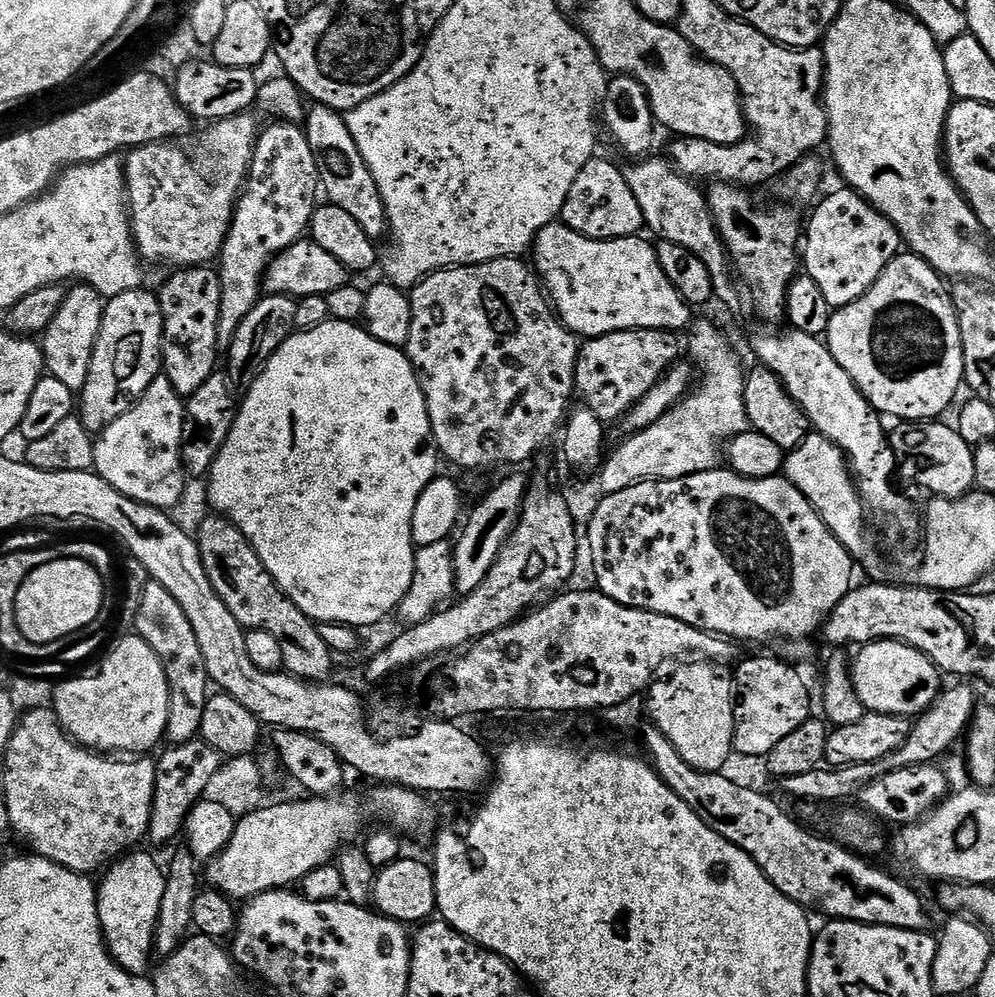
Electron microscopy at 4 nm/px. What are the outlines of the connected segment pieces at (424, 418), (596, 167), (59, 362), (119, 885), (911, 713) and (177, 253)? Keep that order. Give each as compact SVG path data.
M329 318L322 326L314 326L314 330L293 331L288 340L280 344L280 349L264 363L258 378L247 388L245 396L248 397L239 405L234 426L207 481L208 500L216 507L213 509L231 524L238 526L242 534L246 534L258 558L262 558L262 566L266 566L276 585L292 599L298 610L305 612L314 622L346 624L350 628L365 630L371 624L386 619L391 612L393 615L410 590L410 582L414 578L417 549L412 543L414 506L418 506L422 490L426 490L429 482L438 475L438 449L432 439L428 407L407 355L399 348L378 342L359 323L351 324Z
M594 158L582 166L578 178L574 178L574 186L570 186L570 194L566 194L559 219L570 230L595 240L637 235L644 228L642 206L638 206L638 198L634 198L634 190L630 190L621 165L600 159Z
M80 282L72 287L67 289L58 314L54 314L54 322L42 333L42 347L47 375L58 378L58 382L70 386L72 392L79 393L86 386L86 374L90 374L90 358L102 326L106 300L91 284Z
M133 850L120 857L103 873L104 881L99 881L96 889L98 902L98 922L104 935L104 944L108 953L116 959L116 964L122 966L132 976L145 975L154 961L154 945L156 942L156 923L160 917L162 894L164 893L164 877L166 875L162 864L152 856L147 856L141 850Z
M876 640L863 645L850 664L852 687L868 712L883 716L916 718L927 712L942 692L942 673L935 662L914 646L897 640Z
M241 114L230 120L218 120L200 144L216 156L216 176L208 177L194 161L188 157L186 149L180 142L157 142L139 145L127 153L124 164L124 182L126 199L130 205L132 235L134 243L143 259L157 260L160 264L173 264L173 269L198 268L208 266L219 257L226 234L232 225L232 218L242 189L250 176L252 155L258 139L257 117L252 114Z

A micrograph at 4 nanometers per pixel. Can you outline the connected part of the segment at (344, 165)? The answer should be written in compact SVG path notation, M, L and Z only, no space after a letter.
M313 103L307 109L302 127L310 142L310 150L314 150L316 165L320 171L320 188L326 195L327 203L338 206L338 210L346 210L358 226L374 242L389 235L388 211L382 202L382 194L378 190L378 182L374 182L374 174L366 166L362 154L358 150L358 142L354 142L354 134L350 134L347 119L334 108L324 104Z

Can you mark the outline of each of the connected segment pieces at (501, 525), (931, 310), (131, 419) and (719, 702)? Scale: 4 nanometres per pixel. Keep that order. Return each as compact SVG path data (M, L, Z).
M508 476L501 484L494 485L485 494L484 501L469 516L467 513L466 523L455 537L452 555L456 571L457 593L467 594L473 592L478 586L482 586L482 578L490 574L498 554L504 549L504 543L511 538L512 531L520 520L520 511L524 508L524 495L527 494L529 487L529 481L524 481L522 477Z
M897 254L892 261L885 266L882 274L878 278L878 282L874 282L874 286L870 286L870 290L866 290L866 294L862 294L862 298L858 298L854 302L850 302L845 308L838 308L833 311L830 318L830 326L826 333L826 343L830 354L834 354L834 362L838 362L838 366L842 366L842 370L846 370L846 374L850 374L850 378L858 386L858 390L867 398L869 404L877 413L883 414L885 417L897 416L895 419L900 422L932 422L940 416L952 403L956 400L960 388L964 384L964 355L962 354L962 334L958 326L958 318L956 317L956 308L952 305L952 294L945 277L935 272L931 266L927 264L920 256L915 254Z
M163 374L157 376L129 412L110 422L110 426L99 433L94 465L96 475L114 486L114 490L126 494L126 498L136 500L139 504L172 510L184 496L184 424L185 401Z
M688 663L680 666L685 668L677 667L677 672L669 680L657 679L647 689L648 712L652 715L649 717L651 723L662 730L666 738L670 738L678 754L690 766L694 766L699 772L720 772L728 755L733 755L734 752L734 680L729 673L727 676L720 669L723 667L719 663Z

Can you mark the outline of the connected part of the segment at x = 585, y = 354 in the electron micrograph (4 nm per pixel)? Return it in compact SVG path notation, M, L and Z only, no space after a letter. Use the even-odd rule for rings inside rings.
M634 328L631 332L591 337L576 359L575 391L599 420L619 421L677 363L679 356L676 355L682 348L676 345L676 338L660 328Z

